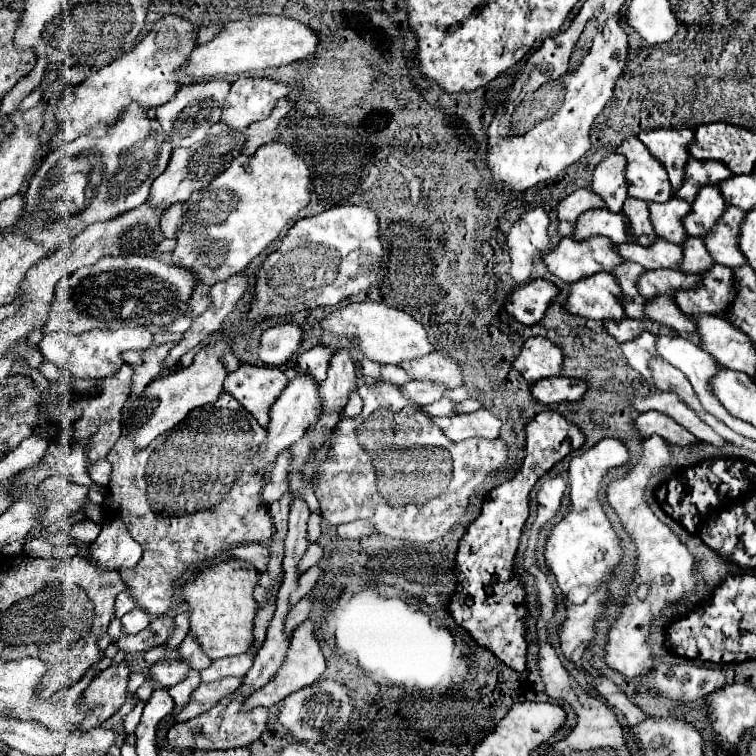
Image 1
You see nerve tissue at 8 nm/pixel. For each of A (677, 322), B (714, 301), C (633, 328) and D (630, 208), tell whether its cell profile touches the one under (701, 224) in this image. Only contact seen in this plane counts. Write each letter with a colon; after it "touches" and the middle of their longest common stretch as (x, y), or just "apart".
A: apart
B: apart
C: apart
D: apart

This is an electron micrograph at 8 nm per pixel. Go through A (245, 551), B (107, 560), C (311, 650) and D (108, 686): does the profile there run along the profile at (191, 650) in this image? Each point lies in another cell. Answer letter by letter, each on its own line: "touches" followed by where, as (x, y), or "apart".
A: apart
B: apart
C: apart
D: apart

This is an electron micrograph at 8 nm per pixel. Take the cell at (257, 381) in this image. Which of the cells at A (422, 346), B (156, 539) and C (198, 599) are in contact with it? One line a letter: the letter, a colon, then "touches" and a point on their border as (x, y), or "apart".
A: apart
B: touches (244, 408)
C: apart

